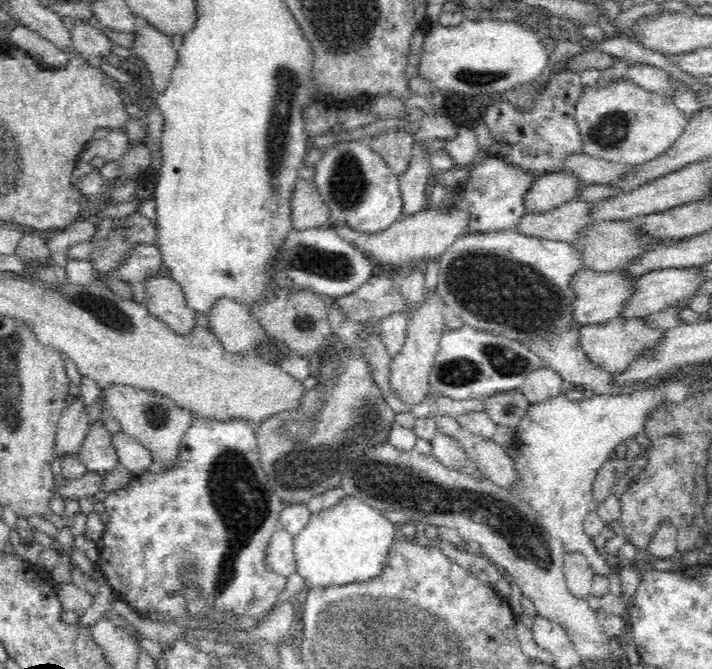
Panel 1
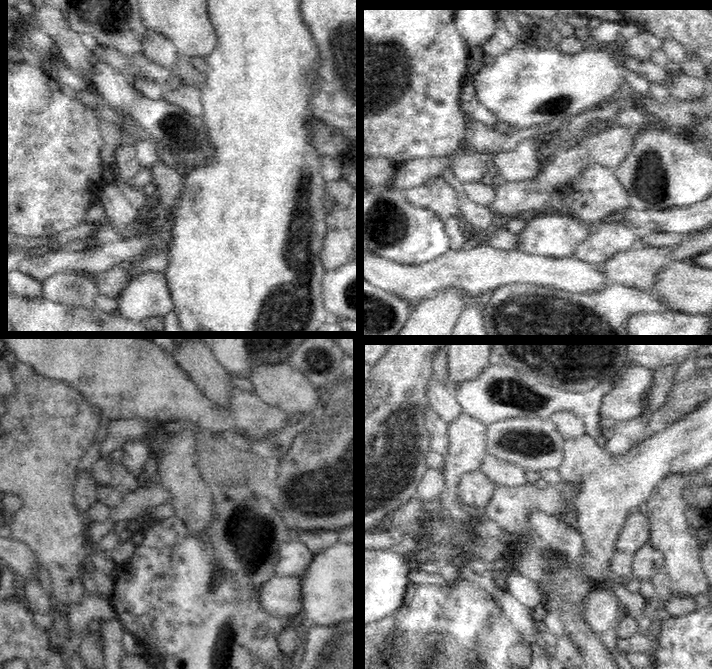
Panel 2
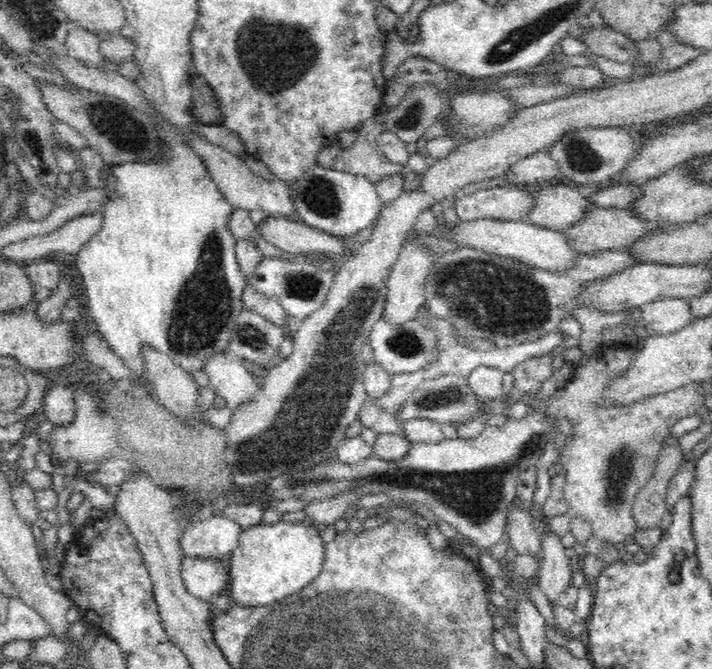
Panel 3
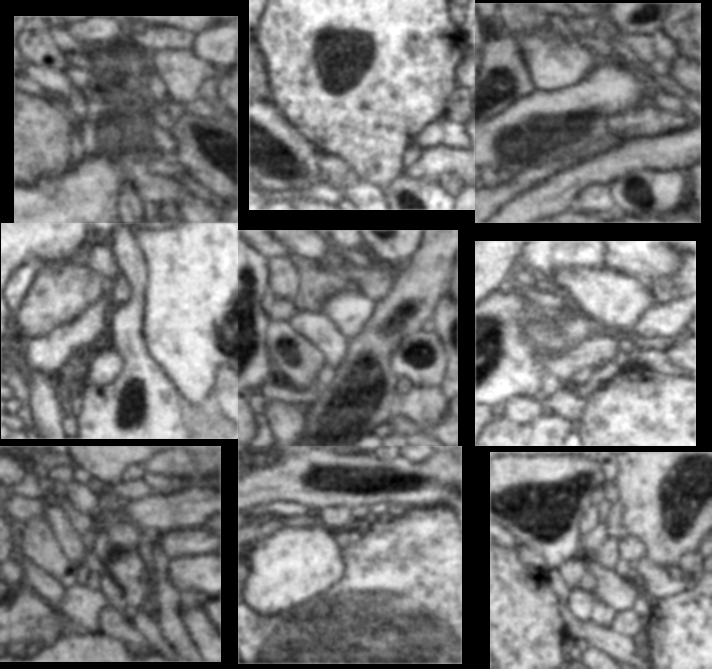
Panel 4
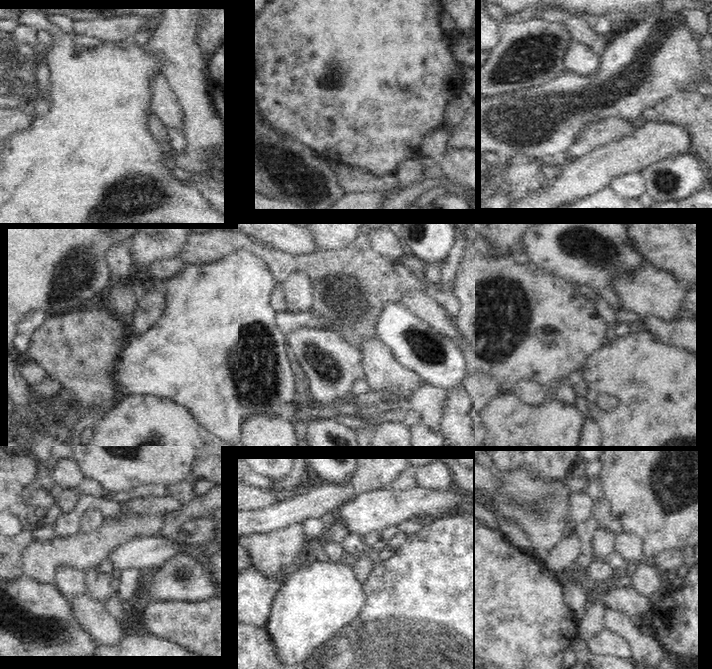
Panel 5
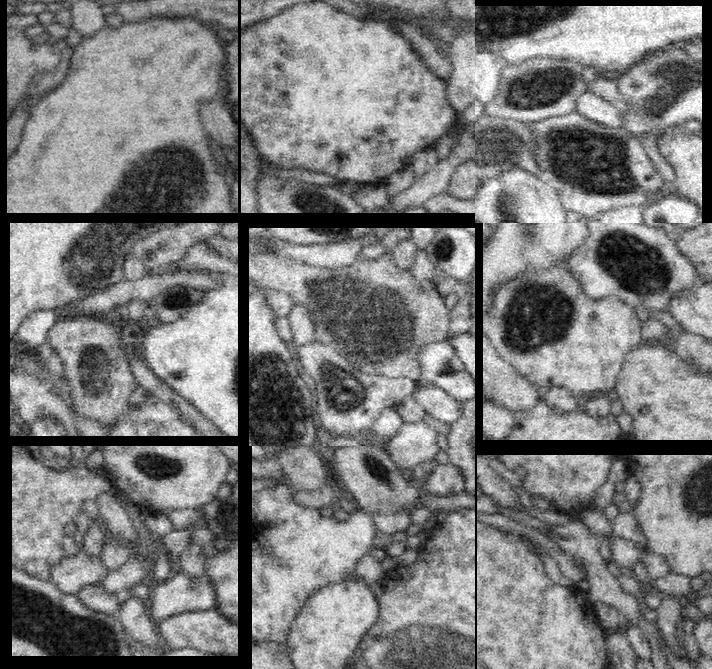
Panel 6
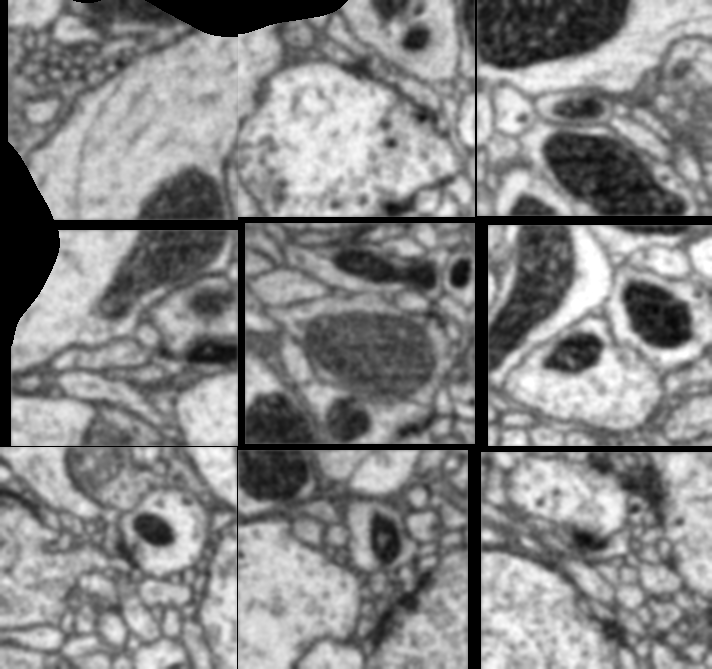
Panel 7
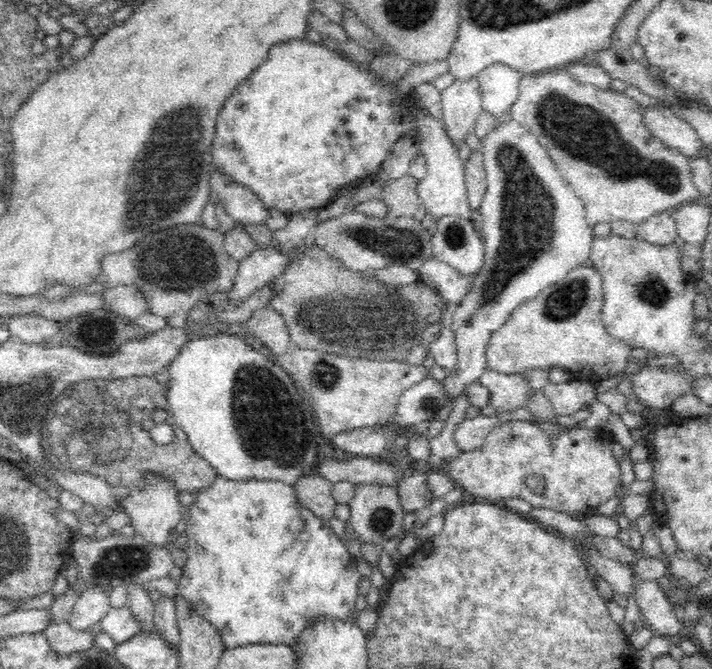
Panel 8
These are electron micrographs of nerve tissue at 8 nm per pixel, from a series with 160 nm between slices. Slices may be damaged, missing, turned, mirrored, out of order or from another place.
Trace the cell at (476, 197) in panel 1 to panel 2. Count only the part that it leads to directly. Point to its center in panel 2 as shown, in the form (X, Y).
(550, 236)

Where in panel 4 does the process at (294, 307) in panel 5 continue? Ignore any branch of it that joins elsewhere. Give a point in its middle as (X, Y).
(284, 277)

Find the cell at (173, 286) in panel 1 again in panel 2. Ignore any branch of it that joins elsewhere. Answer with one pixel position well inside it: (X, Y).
(195, 357)

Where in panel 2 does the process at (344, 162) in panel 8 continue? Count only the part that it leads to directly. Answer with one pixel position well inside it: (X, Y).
(391, 64)

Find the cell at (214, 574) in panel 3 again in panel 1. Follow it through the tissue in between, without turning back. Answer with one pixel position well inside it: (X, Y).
(280, 555)

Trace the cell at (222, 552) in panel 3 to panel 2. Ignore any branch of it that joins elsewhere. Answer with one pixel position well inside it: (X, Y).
(294, 557)

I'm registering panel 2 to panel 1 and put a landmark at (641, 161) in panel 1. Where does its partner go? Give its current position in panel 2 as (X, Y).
(668, 200)

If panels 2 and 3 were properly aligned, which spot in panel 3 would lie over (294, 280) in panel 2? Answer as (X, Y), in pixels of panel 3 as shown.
(211, 258)

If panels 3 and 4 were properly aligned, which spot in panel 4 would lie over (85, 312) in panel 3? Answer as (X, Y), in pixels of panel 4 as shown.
(137, 293)

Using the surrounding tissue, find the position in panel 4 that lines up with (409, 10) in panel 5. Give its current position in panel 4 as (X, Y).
(410, 10)

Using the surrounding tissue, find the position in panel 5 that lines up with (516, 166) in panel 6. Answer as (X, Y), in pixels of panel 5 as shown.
(525, 134)

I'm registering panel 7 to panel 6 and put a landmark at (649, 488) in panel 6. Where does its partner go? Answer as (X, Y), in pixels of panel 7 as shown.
(664, 515)

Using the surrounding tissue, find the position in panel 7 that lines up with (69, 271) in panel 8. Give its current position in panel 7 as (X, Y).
(92, 319)

